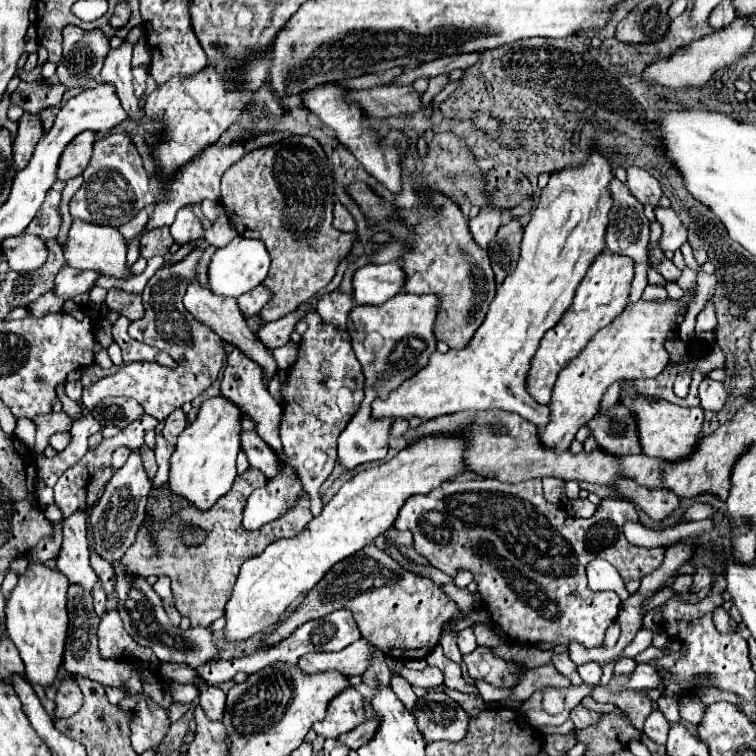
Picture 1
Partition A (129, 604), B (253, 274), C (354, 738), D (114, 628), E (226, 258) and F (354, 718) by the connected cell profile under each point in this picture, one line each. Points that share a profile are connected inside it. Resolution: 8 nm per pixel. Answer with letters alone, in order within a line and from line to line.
A
B E
C
D
F

